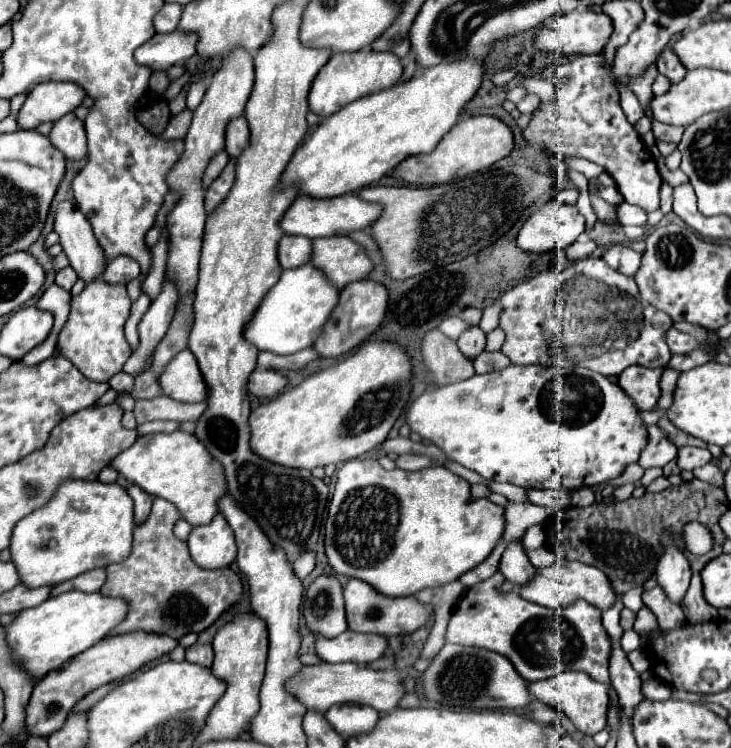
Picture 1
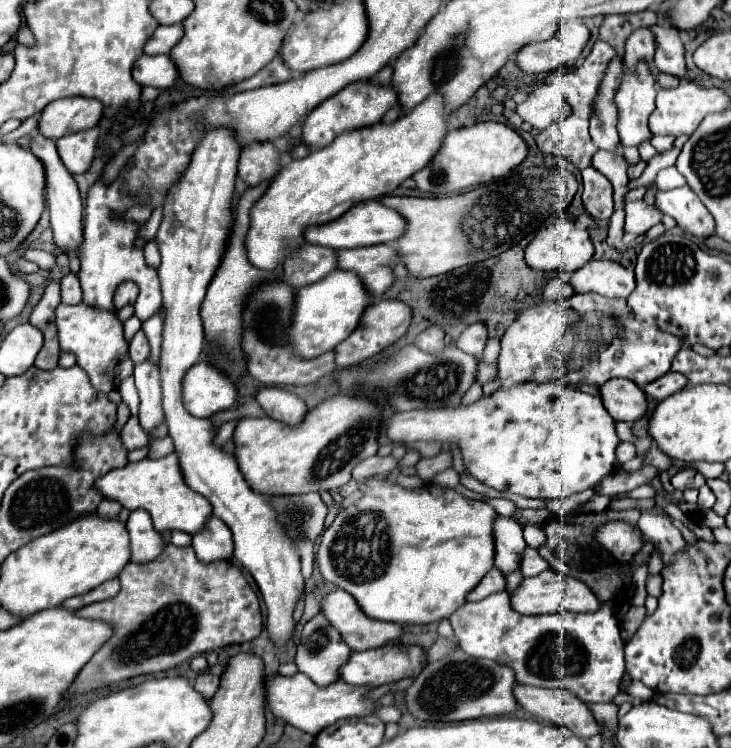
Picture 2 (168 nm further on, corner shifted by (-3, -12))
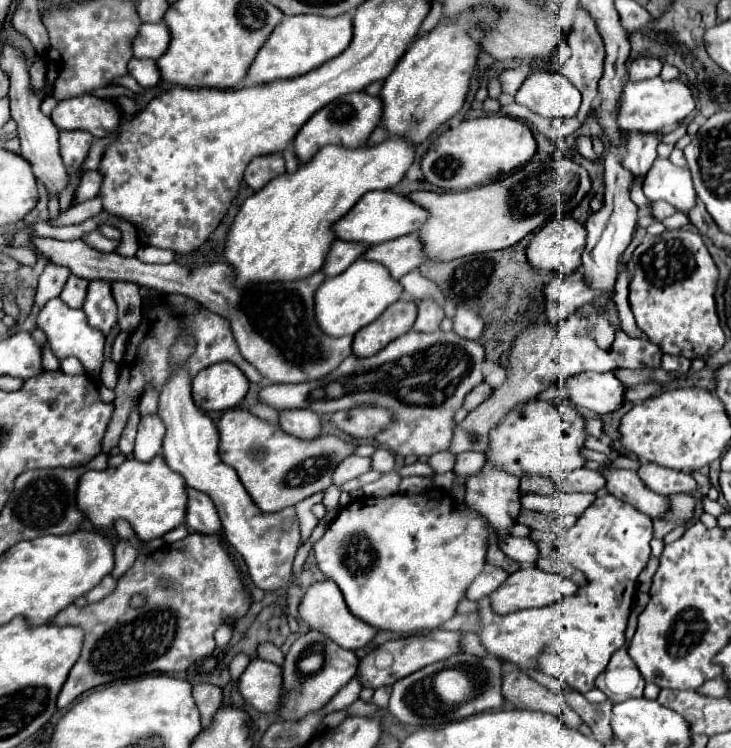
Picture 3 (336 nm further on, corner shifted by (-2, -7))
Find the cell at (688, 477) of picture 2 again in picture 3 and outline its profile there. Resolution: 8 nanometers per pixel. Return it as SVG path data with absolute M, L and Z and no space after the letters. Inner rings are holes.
M654 463L640 465L638 475L652 491L662 493L662 495L696 491L696 481L694 481L694 477L690 473L670 471L668 467L658 467Z

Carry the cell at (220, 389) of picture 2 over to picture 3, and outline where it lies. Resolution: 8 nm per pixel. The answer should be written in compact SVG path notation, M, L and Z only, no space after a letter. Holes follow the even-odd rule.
M220 361L192 379L192 399L202 411L226 411L242 401L248 385L248 379L234 363Z

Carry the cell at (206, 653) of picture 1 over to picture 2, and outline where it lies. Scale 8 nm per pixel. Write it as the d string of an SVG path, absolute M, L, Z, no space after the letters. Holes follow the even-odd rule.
M203 672L203 674L199 674L197 680L195 680L195 690L197 690L205 700L211 700L211 698L215 696L217 688L219 688L219 678L213 676L211 672Z

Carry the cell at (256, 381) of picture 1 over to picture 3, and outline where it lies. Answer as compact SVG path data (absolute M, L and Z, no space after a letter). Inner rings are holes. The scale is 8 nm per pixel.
M290 409L290 411L280 411L280 427L300 439L312 439L320 433L320 423L318 415L310 409Z

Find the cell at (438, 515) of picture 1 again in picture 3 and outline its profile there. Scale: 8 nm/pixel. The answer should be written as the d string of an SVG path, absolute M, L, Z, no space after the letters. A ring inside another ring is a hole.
M432 487L424 493L418 495L408 495L408 493L396 493L396 495L388 495L388 497L358 497L354 499L350 505L346 505L340 511L340 519L336 517L326 533L316 541L314 545L314 553L316 553L316 563L318 569L332 581L336 581L336 585L340 587L348 609L362 621L370 623L376 629L390 629L390 631L398 631L398 633L410 633L416 629L436 629L440 627L444 621L448 621L454 613L456 613L456 605L466 597L466 591L470 587L470 583L480 575L484 563L486 563L486 551L488 551L488 527L484 517L476 511L476 509L460 509L450 493L446 489L438 489Z

